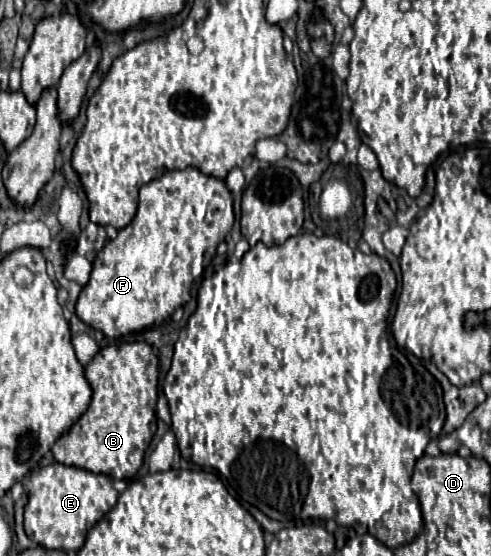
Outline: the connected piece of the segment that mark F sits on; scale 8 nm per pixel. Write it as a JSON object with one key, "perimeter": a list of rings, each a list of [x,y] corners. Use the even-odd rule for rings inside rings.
{"perimeter":[[[197,168],[171,170],[157,180],[151,180],[139,190],[139,210],[131,224],[119,230],[117,238],[109,240],[95,256],[91,278],[83,286],[75,306],[77,318],[93,330],[101,330],[107,338],[127,336],[145,328],[157,328],[161,322],[171,318],[177,308],[189,302],[192,282],[203,274],[204,268],[216,255],[219,242],[223,242],[233,222],[233,198],[223,180],[205,176]]]}

